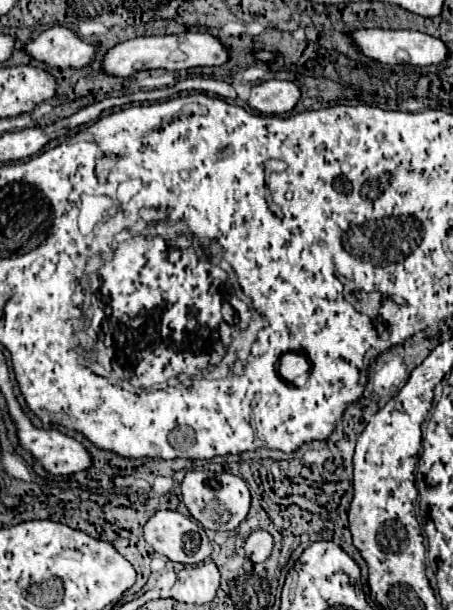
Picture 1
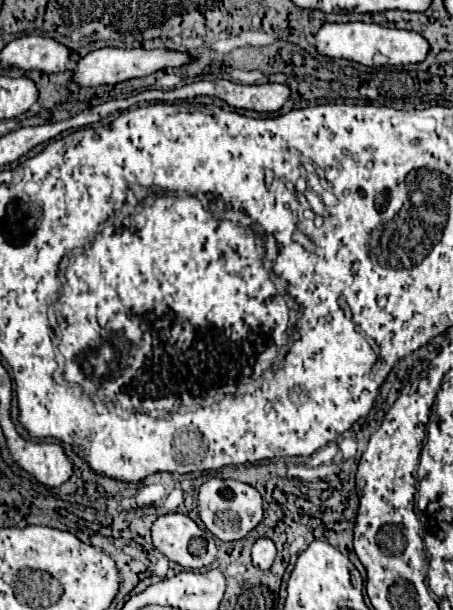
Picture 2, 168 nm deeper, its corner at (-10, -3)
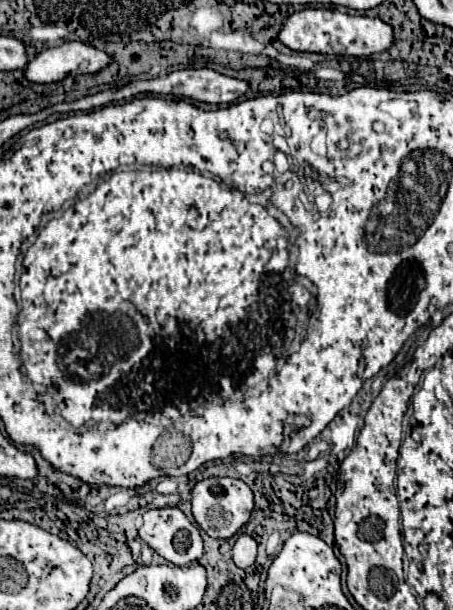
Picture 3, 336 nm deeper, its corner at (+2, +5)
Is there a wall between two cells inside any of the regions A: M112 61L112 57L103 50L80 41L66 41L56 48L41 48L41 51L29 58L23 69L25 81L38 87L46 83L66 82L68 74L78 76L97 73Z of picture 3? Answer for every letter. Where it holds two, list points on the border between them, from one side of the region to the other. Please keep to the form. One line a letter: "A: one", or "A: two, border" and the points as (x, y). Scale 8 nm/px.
A: one

